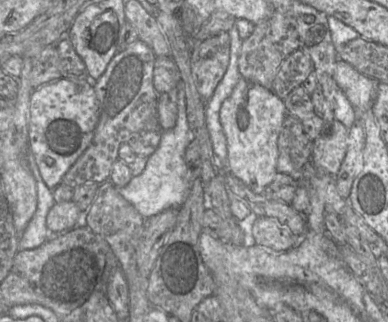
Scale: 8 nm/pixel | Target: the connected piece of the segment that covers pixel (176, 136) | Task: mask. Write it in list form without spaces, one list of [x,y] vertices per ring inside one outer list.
[[[183,82],[177,85],[177,120],[172,129],[163,130],[160,143],[155,152],[147,158],[147,164],[141,175],[132,177],[119,194],[128,201],[145,219],[168,209],[180,208],[186,201],[191,185],[185,179],[185,151],[194,139],[188,125],[185,91]]]

